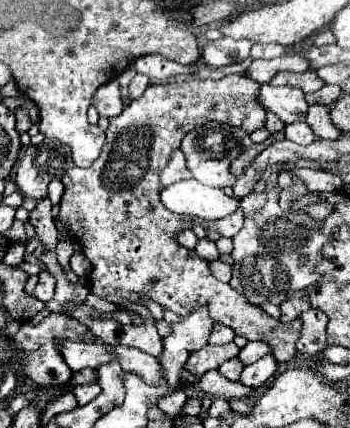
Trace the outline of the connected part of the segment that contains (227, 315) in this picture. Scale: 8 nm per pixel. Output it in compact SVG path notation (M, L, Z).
M231 74L231 76L225 76L221 80L187 78L187 80L181 80L181 82L151 84L141 98L137 98L129 106L125 106L121 116L111 118L109 128L107 128L107 140L105 140L105 146L101 150L101 156L89 168L71 168L63 174L61 180L65 182L65 194L61 198L59 220L63 220L69 226L73 238L77 242L81 242L83 254L93 264L93 270L91 270L87 282L89 282L89 290L95 292L97 296L115 304L115 302L125 300L125 298L139 302L139 296L145 294L145 296L153 298L155 302L159 302L163 308L169 308L179 316L187 316L195 308L203 306L205 300L207 300L211 318L215 322L221 322L229 328L233 328L235 334L239 334L247 340L267 342L271 346L277 362L289 362L297 352L295 344L301 336L301 322L293 320L289 324L283 324L283 322L267 316L259 306L249 306L245 296L237 294L229 284L219 282L211 274L209 264L205 260L201 260L195 252L181 248L175 242L175 234L189 228L189 224L201 224L206 230L212 229L221 236L232 238L243 227L244 217L241 208L239 207L233 214L229 214L227 218L209 221L173 214L159 200L159 192L163 188L161 182L159 182L159 174L165 168L165 164L169 162L171 152L175 148L179 148L183 136L189 130L193 130L193 128L197 128L197 126L201 126L209 120L217 120L217 122L229 122L231 120L233 126L239 126L247 132L253 132L253 130L257 130L265 124L267 112L263 110L263 106L255 98L257 92L259 92L259 84L253 82L245 74Z

